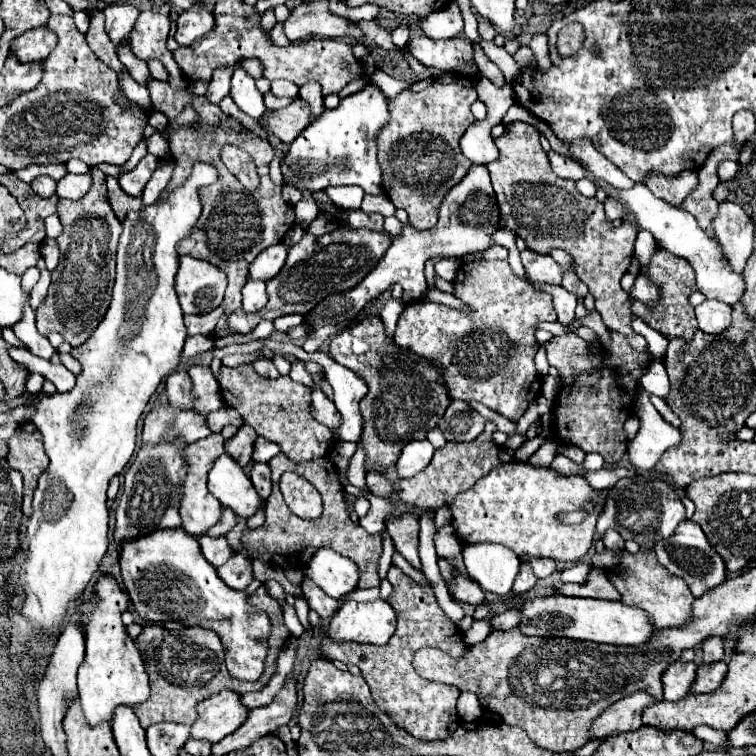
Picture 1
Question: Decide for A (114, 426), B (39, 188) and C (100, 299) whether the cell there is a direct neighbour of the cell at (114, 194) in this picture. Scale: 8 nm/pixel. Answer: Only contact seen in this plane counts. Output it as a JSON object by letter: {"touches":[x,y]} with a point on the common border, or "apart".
{"A":{"touches":[132,211]},"B":"apart","C":{"touches":[108,202]}}

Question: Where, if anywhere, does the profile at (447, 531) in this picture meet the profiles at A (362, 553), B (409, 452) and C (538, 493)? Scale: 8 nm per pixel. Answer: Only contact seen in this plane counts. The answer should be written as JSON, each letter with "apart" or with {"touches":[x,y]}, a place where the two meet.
{"A":"apart","B":"apart","C":{"touches":[456,532]}}

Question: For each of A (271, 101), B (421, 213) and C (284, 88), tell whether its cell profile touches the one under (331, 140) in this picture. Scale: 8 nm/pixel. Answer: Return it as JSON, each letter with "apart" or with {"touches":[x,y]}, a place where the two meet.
{"A":"apart","B":{"touches":[377,148]},"C":"apart"}

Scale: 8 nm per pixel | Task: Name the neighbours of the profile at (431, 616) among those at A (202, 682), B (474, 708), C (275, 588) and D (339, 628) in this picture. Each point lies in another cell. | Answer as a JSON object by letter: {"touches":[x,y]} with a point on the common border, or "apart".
{"A":"apart","B":{"touches":[457,709]},"C":"apart","D":{"touches":[369,643]}}

